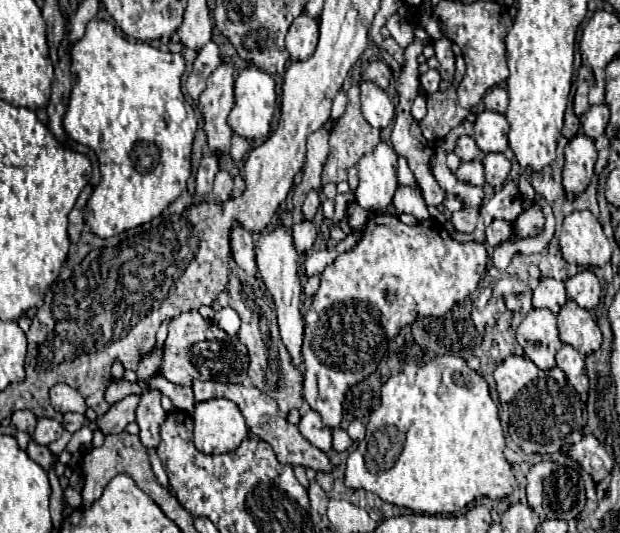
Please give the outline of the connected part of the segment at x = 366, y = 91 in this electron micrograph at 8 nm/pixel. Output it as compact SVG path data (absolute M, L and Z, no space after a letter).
M363 82L361 84L361 110L363 110L365 120L377 130L387 128L395 118L393 102L373 82Z

